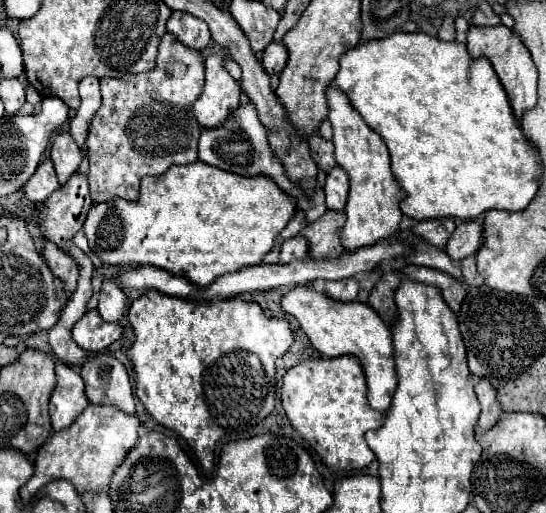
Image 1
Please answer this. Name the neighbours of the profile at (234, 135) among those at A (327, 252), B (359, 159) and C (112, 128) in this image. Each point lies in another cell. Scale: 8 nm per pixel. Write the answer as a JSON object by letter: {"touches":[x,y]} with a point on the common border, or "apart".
{"A":{"touches":[317,218]},"B":"apart","C":{"touches":[197,144]}}

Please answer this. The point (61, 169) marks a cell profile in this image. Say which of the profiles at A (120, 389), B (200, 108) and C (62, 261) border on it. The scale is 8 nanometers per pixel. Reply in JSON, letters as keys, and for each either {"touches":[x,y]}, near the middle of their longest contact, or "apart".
{"A":"apart","B":"apart","C":"apart"}

